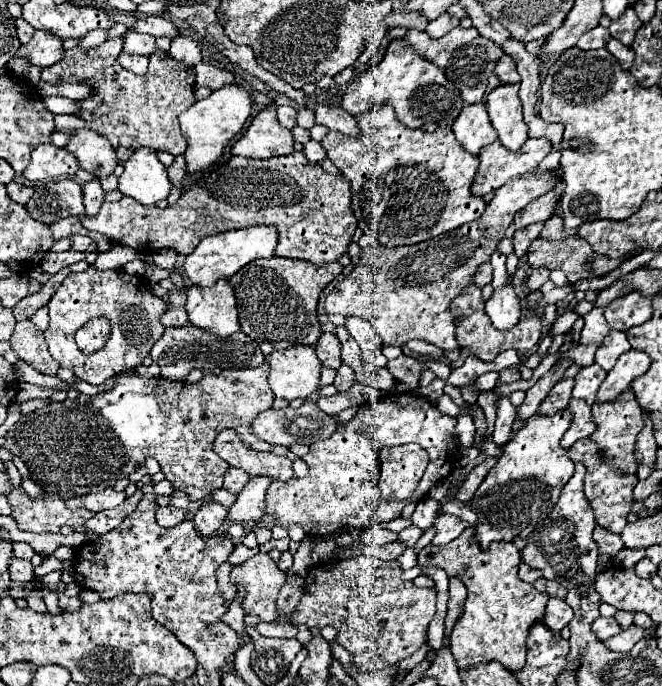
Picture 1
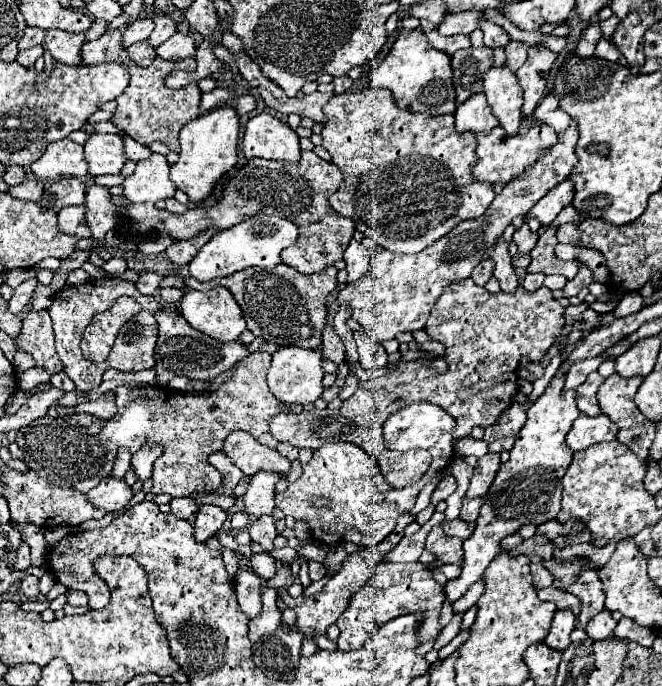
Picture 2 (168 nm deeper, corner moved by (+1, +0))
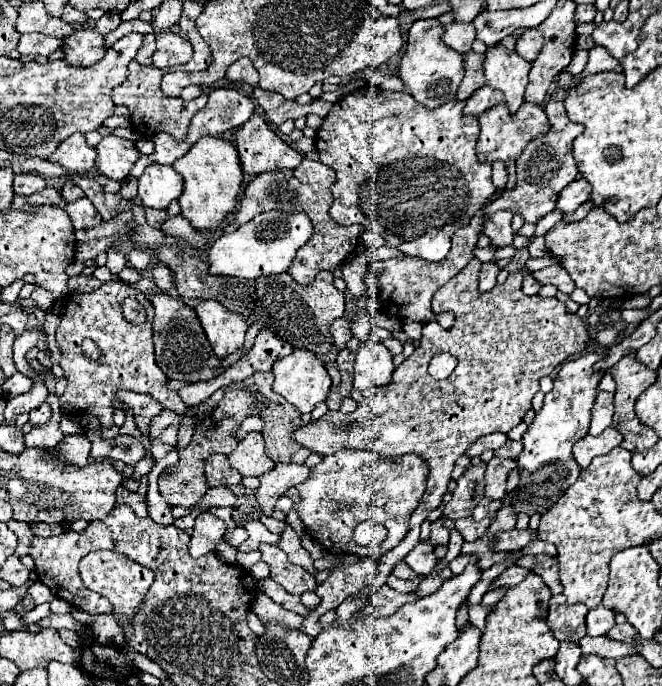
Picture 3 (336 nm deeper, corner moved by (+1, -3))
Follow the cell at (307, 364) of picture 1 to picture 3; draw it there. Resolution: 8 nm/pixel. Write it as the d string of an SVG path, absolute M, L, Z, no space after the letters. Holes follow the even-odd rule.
M294 350L286 358L278 360L272 372L274 372L274 392L284 396L284 400L296 406L298 412L302 414L312 412L318 402L324 402L332 386L332 380L324 368L324 362L316 354L306 352L306 350Z

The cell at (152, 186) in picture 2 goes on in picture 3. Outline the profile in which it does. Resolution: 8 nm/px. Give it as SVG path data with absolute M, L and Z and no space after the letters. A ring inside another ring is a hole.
M150 164L138 178L138 198L146 208L168 208L182 194L182 176L172 166Z

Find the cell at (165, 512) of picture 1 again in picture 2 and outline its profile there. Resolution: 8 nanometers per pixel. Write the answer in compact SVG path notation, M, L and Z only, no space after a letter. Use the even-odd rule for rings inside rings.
M186 497L186 499L172 499L170 503L170 513L176 515L178 519L186 519L190 521L198 511L198 505L192 497Z

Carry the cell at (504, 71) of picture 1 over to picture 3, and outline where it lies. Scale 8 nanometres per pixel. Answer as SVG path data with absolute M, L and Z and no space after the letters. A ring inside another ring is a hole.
M530 28L530 30L524 32L524 34L520 36L520 40L516 42L516 52L518 52L524 60L528 60L528 62L532 62L532 60L538 56L540 48L542 48L542 36L540 36L538 28Z

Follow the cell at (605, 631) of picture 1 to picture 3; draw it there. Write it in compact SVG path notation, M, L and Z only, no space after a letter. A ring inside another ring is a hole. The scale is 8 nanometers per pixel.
M598 606L588 612L586 626L588 626L588 636L604 636L614 626L614 612L604 606Z

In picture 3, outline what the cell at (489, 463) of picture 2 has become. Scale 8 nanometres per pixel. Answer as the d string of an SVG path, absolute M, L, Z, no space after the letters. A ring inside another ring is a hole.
M494 456L488 464L486 464L486 472L484 472L484 496L494 500L494 498L502 498L506 492L506 478L508 472L516 466L514 460L504 460Z

